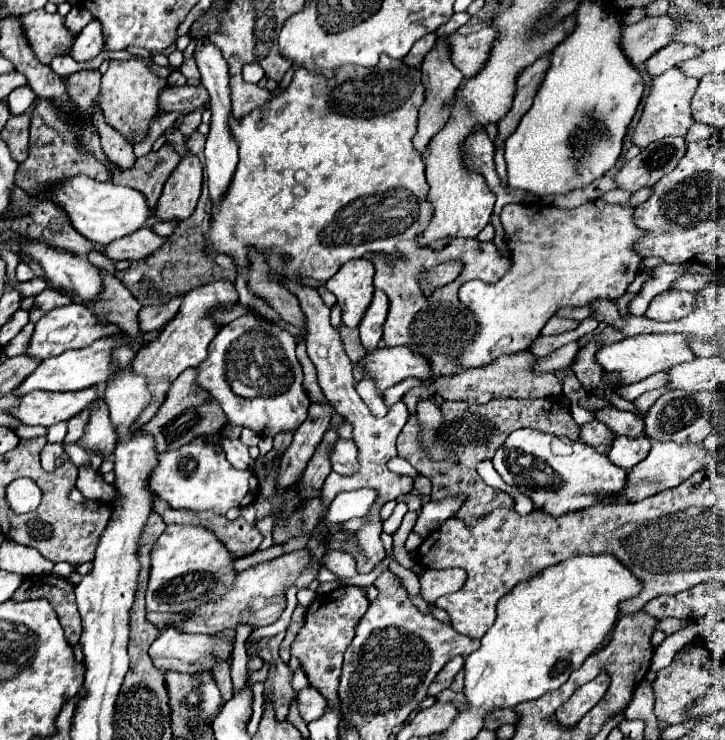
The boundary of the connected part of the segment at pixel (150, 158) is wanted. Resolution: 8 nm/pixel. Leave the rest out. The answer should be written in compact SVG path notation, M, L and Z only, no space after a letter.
M166 143L158 151L138 157L132 169L114 173L112 181L116 185L130 185L130 187L142 191L150 203L150 209L154 211L158 197L162 195L164 183L180 159L182 157L174 149L174 145Z

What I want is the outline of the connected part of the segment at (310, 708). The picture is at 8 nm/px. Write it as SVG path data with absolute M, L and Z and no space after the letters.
M306 687L306 689L298 691L296 701L298 701L298 707L300 707L304 721L308 721L308 723L320 719L320 715L324 715L324 709L328 705L326 699L314 687Z

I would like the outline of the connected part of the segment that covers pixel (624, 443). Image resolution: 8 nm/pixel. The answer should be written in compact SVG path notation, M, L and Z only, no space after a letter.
M616 437L612 443L612 449L608 453L608 459L622 467L622 469L632 469L634 465L638 465L642 459L646 459L650 451L650 441L648 437L640 437L640 439L626 439L626 437Z

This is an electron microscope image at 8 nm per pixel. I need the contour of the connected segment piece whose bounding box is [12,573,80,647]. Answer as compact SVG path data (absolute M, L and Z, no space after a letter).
M54 573L30 575L30 577L24 577L22 585L14 591L12 599L14 601L48 599L66 631L68 645L74 647L78 645L78 637L80 637L80 615L78 615L72 591L74 591L74 585L68 579L58 577Z

